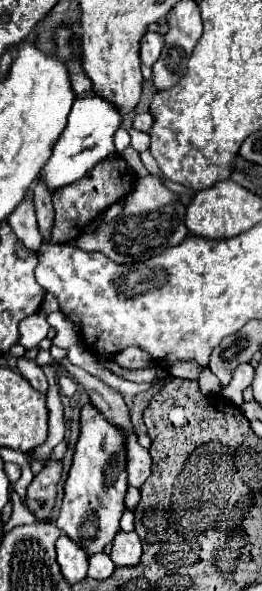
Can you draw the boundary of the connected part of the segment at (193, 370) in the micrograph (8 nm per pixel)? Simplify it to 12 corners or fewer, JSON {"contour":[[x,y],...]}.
{"contour":[[177,361],[169,373],[181,379],[197,379],[203,367],[195,361]]}

